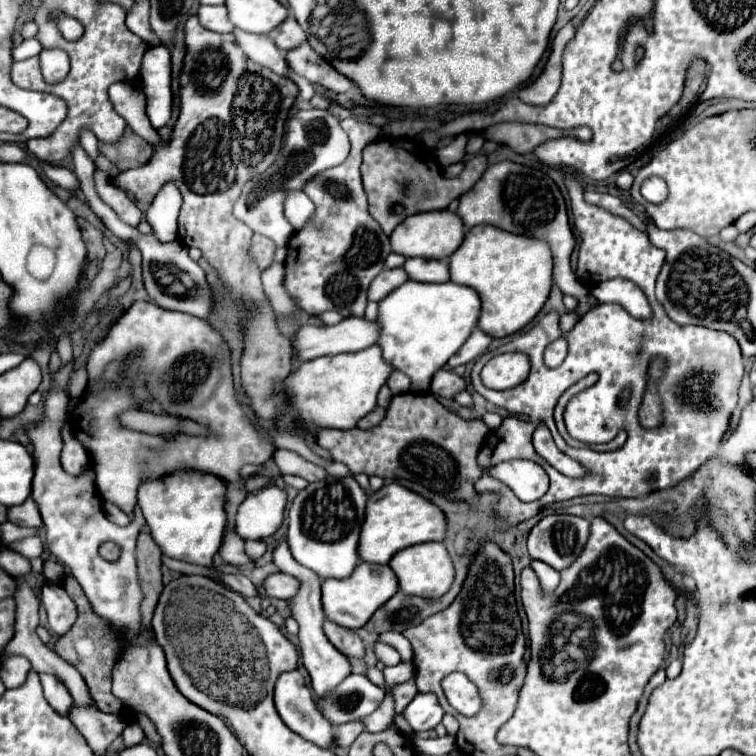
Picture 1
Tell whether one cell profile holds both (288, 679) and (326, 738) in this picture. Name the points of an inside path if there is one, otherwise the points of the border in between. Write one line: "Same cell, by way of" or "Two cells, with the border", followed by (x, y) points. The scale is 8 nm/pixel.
Same cell, by way of (319, 729)

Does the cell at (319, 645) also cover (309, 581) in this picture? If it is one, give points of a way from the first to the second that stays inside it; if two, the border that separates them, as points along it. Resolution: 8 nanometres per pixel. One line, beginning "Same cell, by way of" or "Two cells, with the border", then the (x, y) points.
Same cell, by way of (304, 602)

